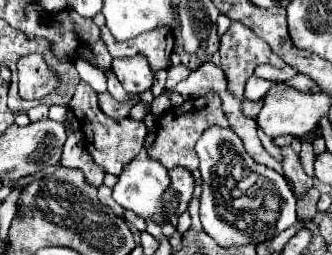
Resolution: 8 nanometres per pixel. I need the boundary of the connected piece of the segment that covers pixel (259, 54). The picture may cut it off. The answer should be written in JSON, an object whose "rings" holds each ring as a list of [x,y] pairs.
{"rings":[[[232,22],[230,24],[230,28],[228,28],[228,32],[222,36],[222,40],[220,40],[220,64],[222,64],[222,70],[224,70],[224,74],[226,74],[226,80],[228,80],[228,88],[230,88],[230,92],[238,98],[238,100],[242,100],[242,110],[244,110],[244,114],[246,116],[250,116],[250,118],[257,119],[257,116],[260,112],[260,108],[262,108],[264,104],[264,100],[259,100],[258,102],[250,102],[249,100],[244,100],[244,84],[246,84],[246,80],[252,76],[252,72],[254,72],[254,68],[258,66],[258,64],[272,64],[272,66],[278,66],[278,68],[282,68],[284,66],[284,60],[278,56],[278,54],[274,54],[272,50],[270,50],[270,46],[262,40],[262,38],[258,38],[250,28],[246,28],[246,26],[242,26],[242,22]]]}

